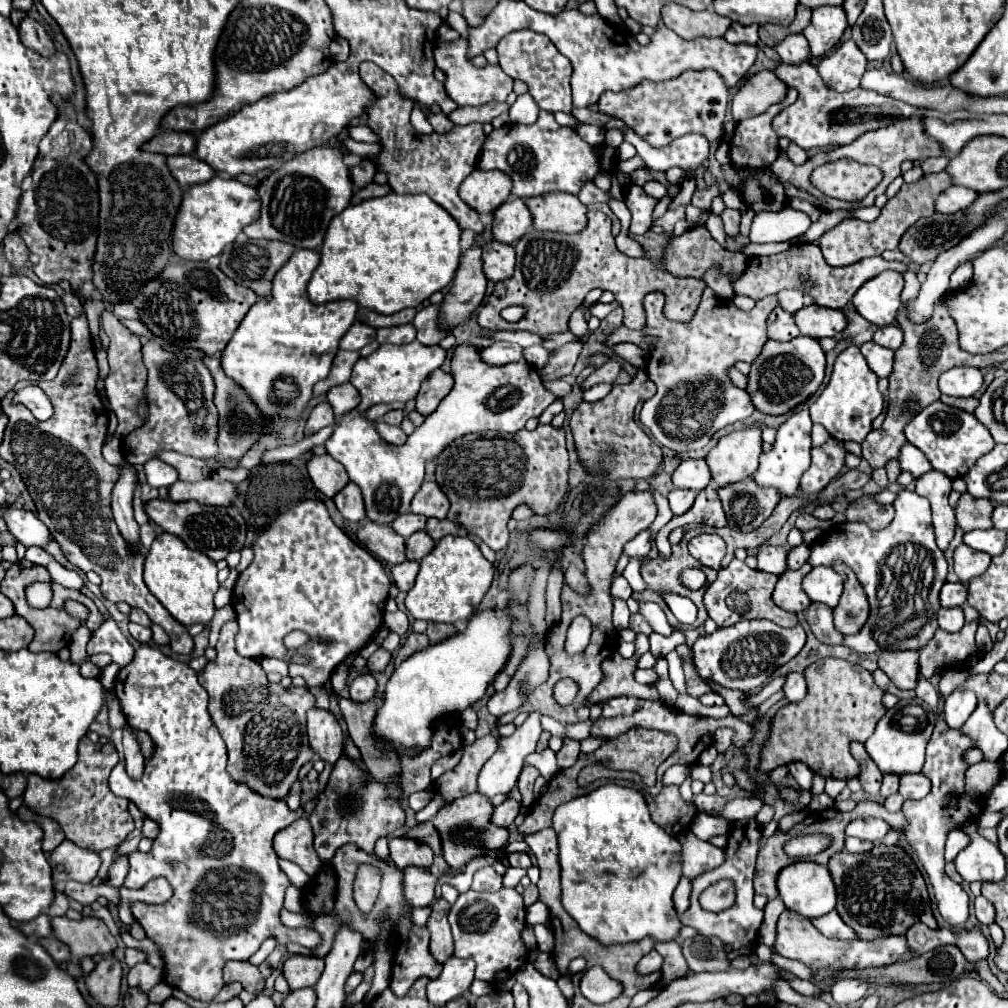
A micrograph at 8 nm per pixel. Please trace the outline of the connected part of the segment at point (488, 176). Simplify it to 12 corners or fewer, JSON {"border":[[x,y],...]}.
{"border":[[474,170],[460,198],[474,210],[494,212],[508,200],[512,178]]}

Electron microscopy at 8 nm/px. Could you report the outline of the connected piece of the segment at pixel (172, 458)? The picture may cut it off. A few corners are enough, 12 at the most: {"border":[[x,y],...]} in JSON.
{"border":[[160,450],[156,458],[174,466],[180,480],[212,476],[206,462],[172,450]]}

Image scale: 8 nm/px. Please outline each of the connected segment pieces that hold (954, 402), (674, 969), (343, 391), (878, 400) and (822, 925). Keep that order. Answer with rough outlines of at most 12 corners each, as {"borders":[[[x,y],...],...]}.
{"borders":[[[940,396],[944,404],[974,412],[978,406],[976,398],[952,398]],[[678,942],[658,944],[664,982],[690,974]],[[350,382],[330,388],[336,416],[354,410],[360,394]],[[846,348],[810,406],[840,442],[864,442],[884,410],[878,376]],[[836,910],[812,920],[824,936],[856,940]]]}

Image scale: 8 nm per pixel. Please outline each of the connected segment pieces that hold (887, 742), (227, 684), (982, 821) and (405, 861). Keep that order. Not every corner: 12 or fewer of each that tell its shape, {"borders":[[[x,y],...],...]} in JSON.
{"borders":[[[888,710],[864,742],[884,774],[920,772],[934,724],[896,728]],[[222,626],[198,672],[228,774],[284,798],[304,764],[308,688],[282,688]],[[984,812],[978,828],[997,827],[1003,817],[1000,812]],[[390,838],[390,860],[400,868],[430,868],[430,846]]]}

